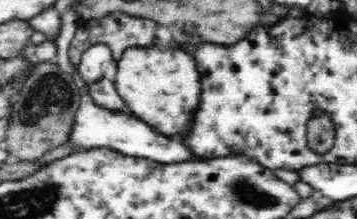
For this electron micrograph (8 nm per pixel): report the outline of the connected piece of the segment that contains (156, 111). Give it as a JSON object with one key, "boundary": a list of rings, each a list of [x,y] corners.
{"boundary":[[[134,45],[122,52],[116,62],[115,76],[112,78],[118,97],[122,99],[123,106],[133,116],[150,124],[155,130],[168,137],[177,138],[189,123],[190,112],[198,106],[201,95],[201,83],[194,58],[185,50],[159,50],[155,46],[139,47]]]}

